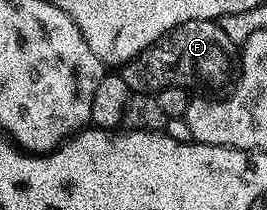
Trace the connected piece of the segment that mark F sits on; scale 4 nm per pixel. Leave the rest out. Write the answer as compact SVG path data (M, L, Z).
M192 20L183 22L178 28L173 29L162 40L156 40L147 50L139 53L134 60L129 60L120 69L119 74L123 82L127 82L130 93L147 92L156 94L171 86L188 89L191 84L197 83L201 88L221 88L229 80L229 71L235 68L235 52L227 34L221 29L216 20Z

